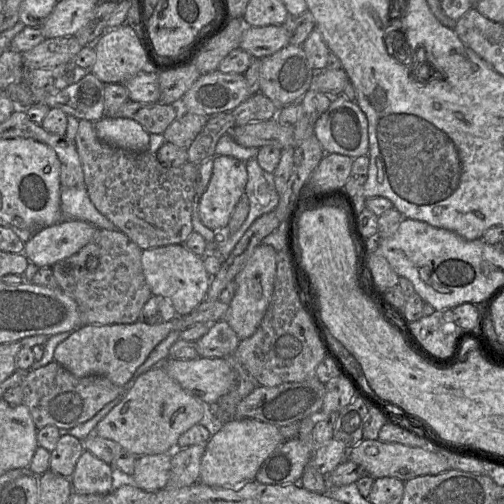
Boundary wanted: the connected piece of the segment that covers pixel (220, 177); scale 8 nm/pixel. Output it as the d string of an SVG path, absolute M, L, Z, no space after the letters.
M225 155L214 156L212 175L198 206L204 226L213 231L227 227L245 193L247 180L246 161Z

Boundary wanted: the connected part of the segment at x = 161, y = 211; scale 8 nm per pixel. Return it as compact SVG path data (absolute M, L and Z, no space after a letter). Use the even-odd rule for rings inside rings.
M79 120L75 145L95 208L142 250L184 244L193 232L192 206L199 165L186 162L180 167L167 167L154 154L113 146L98 138L94 123Z

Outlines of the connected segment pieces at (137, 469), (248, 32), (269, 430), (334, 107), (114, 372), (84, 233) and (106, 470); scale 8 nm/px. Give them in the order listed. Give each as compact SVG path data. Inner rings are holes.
M171 454L139 456L129 481L138 488L154 492L167 486L170 475Z
M287 25L247 26L242 34L239 48L255 59L273 55L290 43Z
M233 419L215 430L205 445L199 482L211 487L237 487L255 479L264 461L285 439L278 427L259 420Z
M344 95L333 97L329 108L314 126L325 153L337 153L353 159L368 155L368 119L356 102Z
M182 317L149 325L139 320L132 324L85 325L73 331L54 350L54 361L78 378L101 376L113 384L125 387L135 371L148 358L156 346L173 331L184 331Z
M63 219L33 233L24 243L23 254L39 268L51 267L78 252L98 231L86 221Z
M85 450L76 463L70 482L78 494L106 495L115 488L118 477L110 464Z

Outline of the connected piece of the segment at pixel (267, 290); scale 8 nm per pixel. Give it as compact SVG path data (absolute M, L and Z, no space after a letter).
M261 243L234 278L236 291L223 320L230 325L240 341L255 333L270 303L276 275L276 256L277 251L272 246Z

